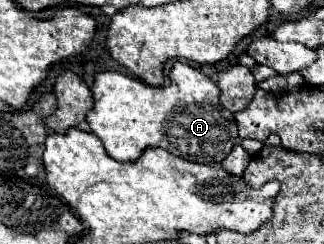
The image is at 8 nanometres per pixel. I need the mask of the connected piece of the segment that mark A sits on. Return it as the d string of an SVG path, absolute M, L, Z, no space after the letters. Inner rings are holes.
M174 62L166 86L158 86L158 88L148 86L120 72L100 72L96 74L92 94L94 94L94 110L88 114L86 120L92 132L102 140L108 154L118 162L134 162L142 156L146 148L154 146L154 148L164 148L170 154L176 154L190 162L220 164L240 140L234 114L226 110L220 102L220 94L222 94L220 88L206 74L182 62Z

